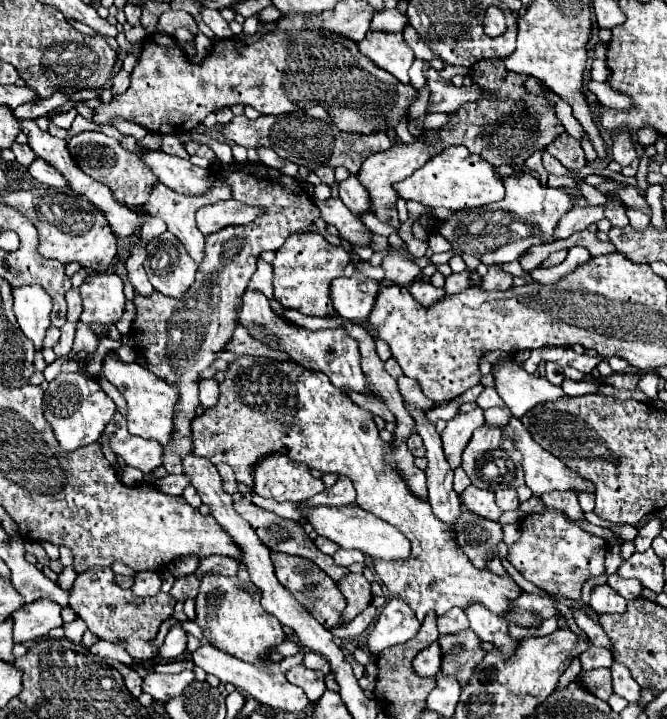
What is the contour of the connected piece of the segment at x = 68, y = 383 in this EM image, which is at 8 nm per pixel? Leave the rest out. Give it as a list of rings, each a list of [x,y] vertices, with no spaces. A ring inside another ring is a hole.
[[[62,374],[54,378],[44,392],[44,418],[52,426],[56,440],[60,442],[62,450],[72,452],[82,446],[88,446],[92,442],[98,442],[100,434],[104,432],[104,426],[112,420],[116,406],[108,394],[100,388],[100,384],[94,378],[88,378],[84,374]]]

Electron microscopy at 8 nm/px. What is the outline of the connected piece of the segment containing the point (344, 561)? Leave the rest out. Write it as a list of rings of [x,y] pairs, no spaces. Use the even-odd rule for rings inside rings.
[[[338,548],[338,552],[334,552],[334,562],[338,564],[338,566],[352,566],[354,562],[364,562],[366,560],[366,556],[362,554],[362,552],[358,552],[358,550],[342,550],[342,548]]]

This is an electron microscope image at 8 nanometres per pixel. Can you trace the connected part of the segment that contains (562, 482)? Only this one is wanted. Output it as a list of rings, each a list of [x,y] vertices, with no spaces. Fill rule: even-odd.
[[[510,418],[508,424],[502,428],[502,432],[506,432],[506,436],[510,436],[510,440],[514,440],[514,446],[518,448],[518,452],[522,452],[522,468],[524,468],[526,486],[534,492],[534,498],[530,498],[530,502],[520,504],[520,510],[524,514],[534,514],[536,510],[540,512],[544,508],[544,504],[540,502],[540,496],[544,492],[552,492],[552,490],[588,490],[588,492],[594,492],[594,486],[588,480],[578,476],[576,472],[572,472],[566,464],[562,464],[562,460],[558,460],[556,456],[546,452],[538,442],[534,442],[534,438],[526,432],[524,424],[518,418]]]

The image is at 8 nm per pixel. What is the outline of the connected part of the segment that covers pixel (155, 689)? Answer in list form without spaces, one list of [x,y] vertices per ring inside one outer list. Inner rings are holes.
[[[182,670],[178,674],[148,674],[144,676],[142,690],[148,692],[154,700],[166,702],[178,696],[178,692],[184,692],[188,684],[192,684],[194,672],[192,670]]]

